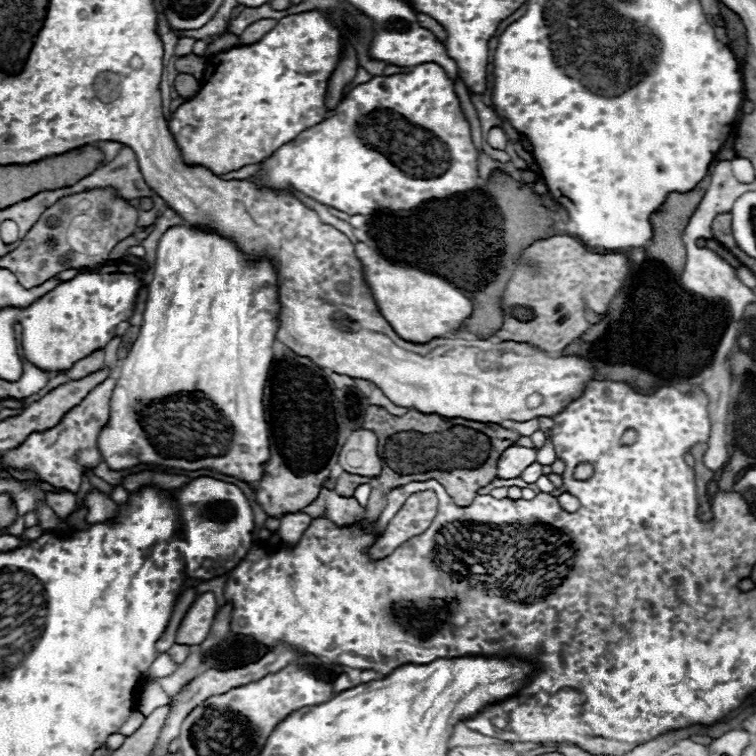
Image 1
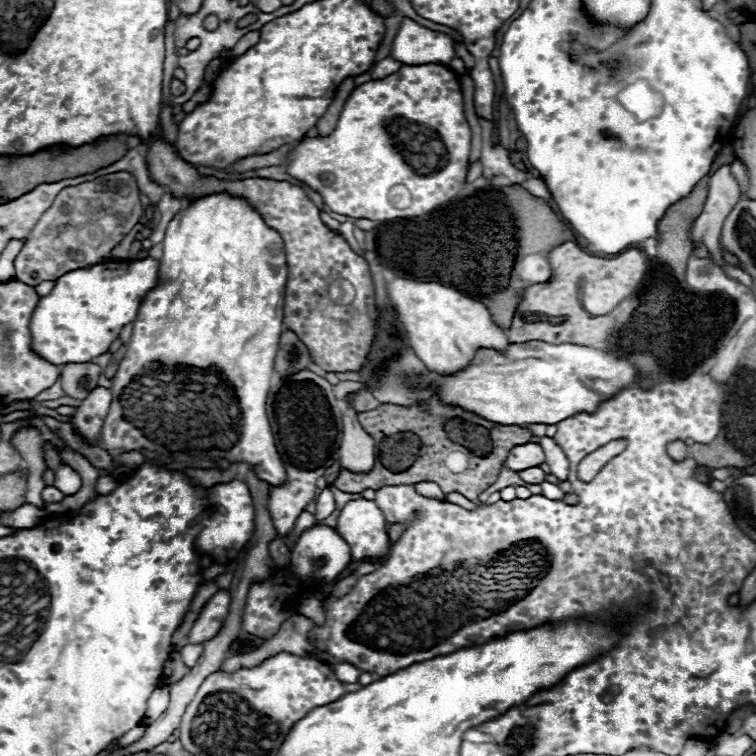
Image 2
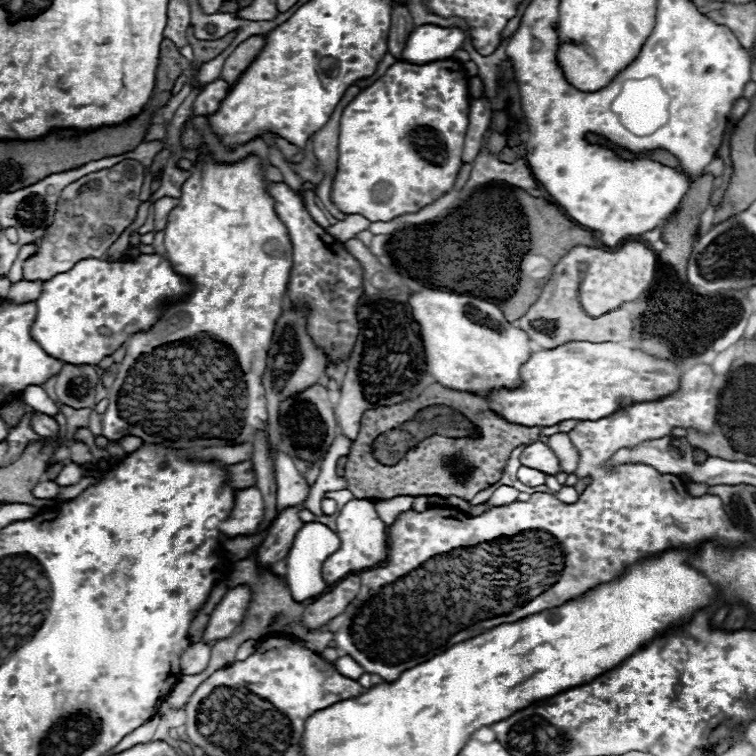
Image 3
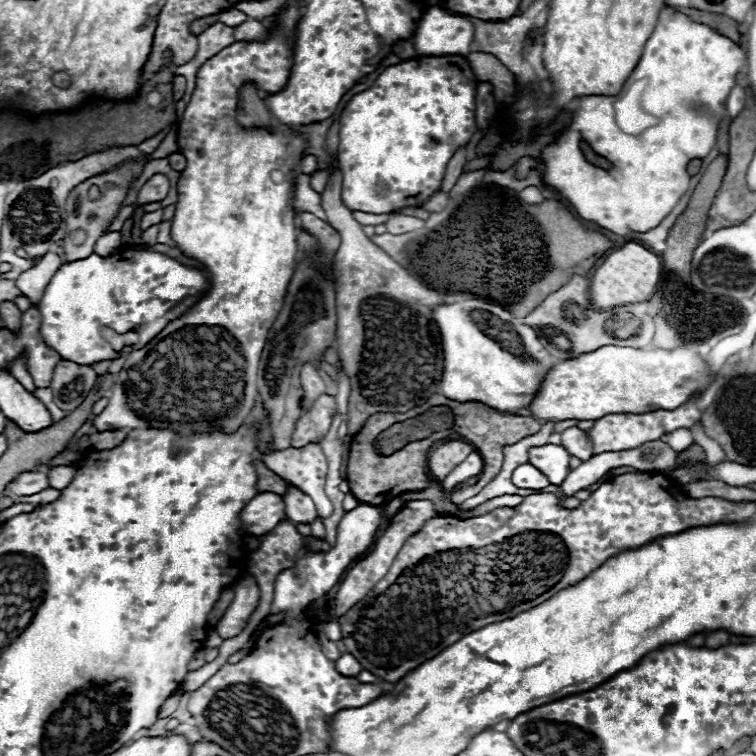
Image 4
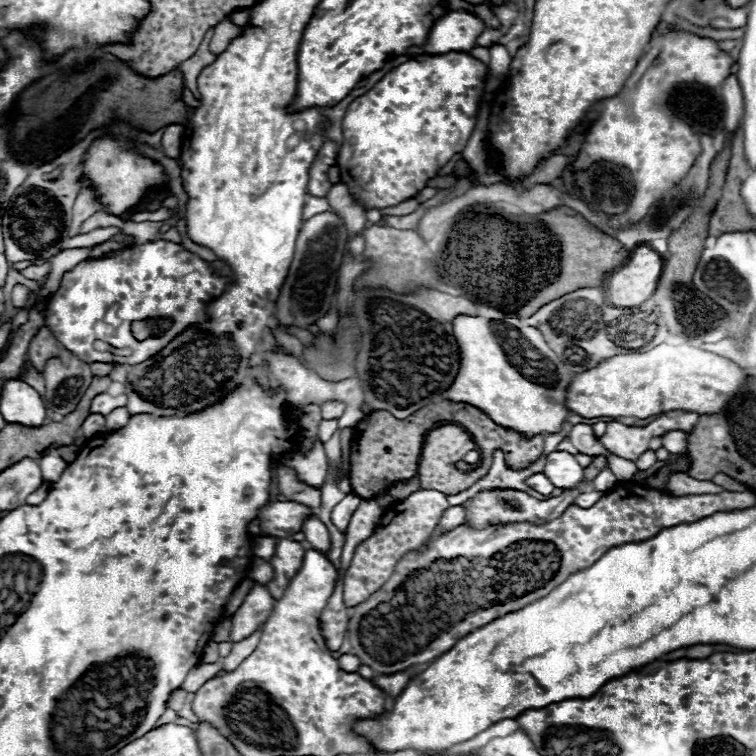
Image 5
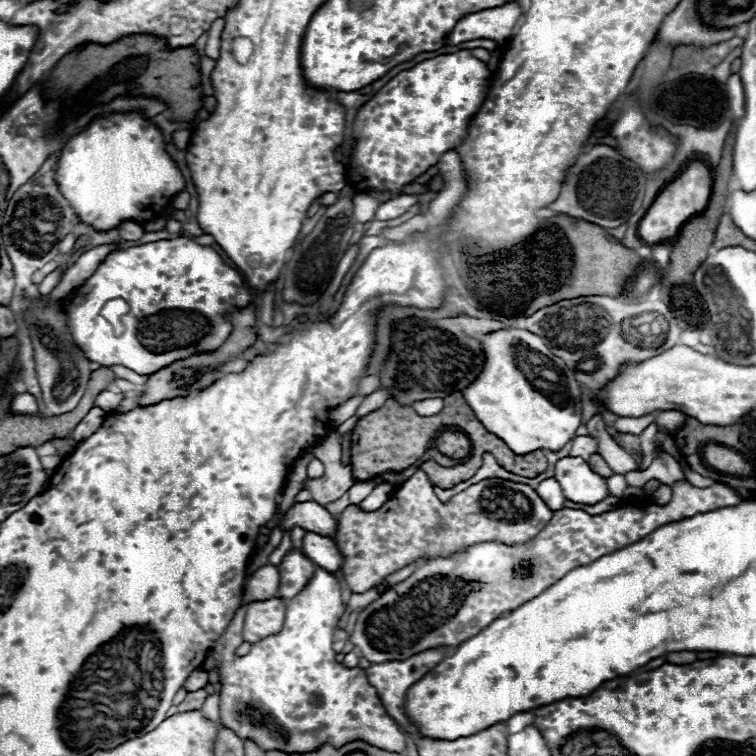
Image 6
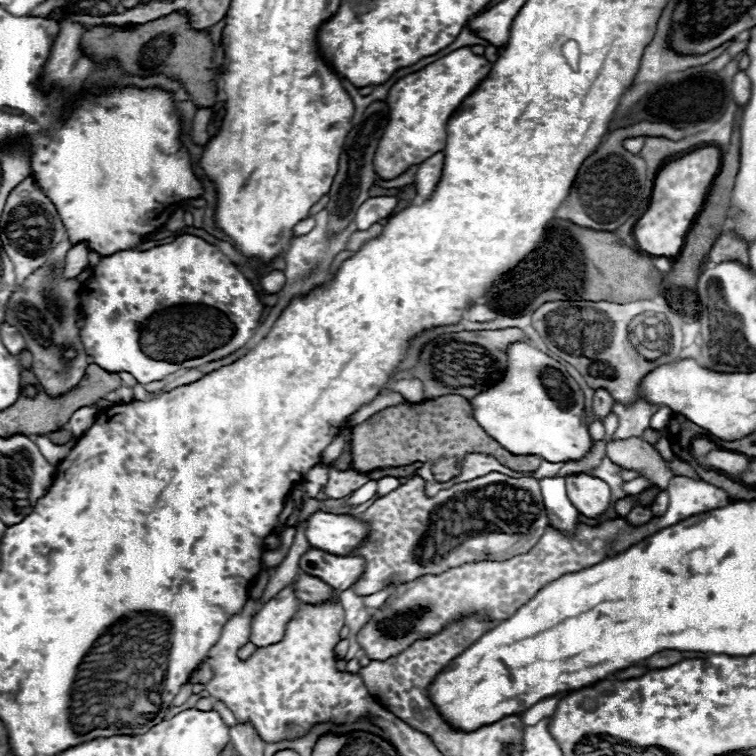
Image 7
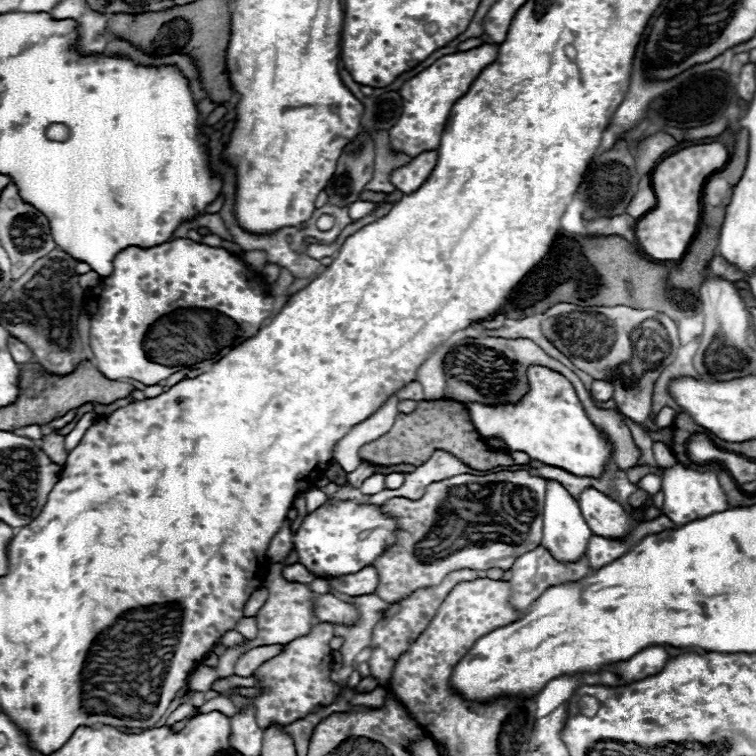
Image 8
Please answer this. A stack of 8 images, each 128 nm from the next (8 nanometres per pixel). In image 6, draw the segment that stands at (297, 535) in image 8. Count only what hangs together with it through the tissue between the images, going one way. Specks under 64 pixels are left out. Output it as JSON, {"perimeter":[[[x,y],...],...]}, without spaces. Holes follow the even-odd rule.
{"perimeter":[[[298,502],[296,506],[292,506],[286,512],[282,528],[286,530],[292,526],[302,526],[308,532],[328,536],[328,538],[332,538],[338,532],[338,522],[318,502]]]}

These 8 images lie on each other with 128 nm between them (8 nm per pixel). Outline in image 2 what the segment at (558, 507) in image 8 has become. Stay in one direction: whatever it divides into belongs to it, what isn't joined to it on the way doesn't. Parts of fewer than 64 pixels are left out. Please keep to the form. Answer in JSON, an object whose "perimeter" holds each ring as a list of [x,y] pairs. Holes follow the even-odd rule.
{"perimeter":[[[526,468],[526,470],[522,470],[520,472],[520,478],[524,480],[524,482],[528,482],[528,484],[542,484],[546,478],[544,478],[546,474],[540,470],[540,468]]]}

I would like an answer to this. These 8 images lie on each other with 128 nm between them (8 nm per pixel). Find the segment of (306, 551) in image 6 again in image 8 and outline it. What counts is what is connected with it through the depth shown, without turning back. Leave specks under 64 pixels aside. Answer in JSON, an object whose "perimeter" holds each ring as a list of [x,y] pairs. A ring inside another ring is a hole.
{"perimeter":[[[290,564],[282,570],[284,580],[288,582],[298,582],[298,584],[310,584],[316,576],[310,574],[306,568],[302,568],[302,564]],[[374,566],[362,568],[362,572],[356,572],[354,576],[342,576],[338,580],[328,580],[334,590],[348,594],[348,596],[364,596],[364,594],[374,594],[378,588],[378,572]]]}

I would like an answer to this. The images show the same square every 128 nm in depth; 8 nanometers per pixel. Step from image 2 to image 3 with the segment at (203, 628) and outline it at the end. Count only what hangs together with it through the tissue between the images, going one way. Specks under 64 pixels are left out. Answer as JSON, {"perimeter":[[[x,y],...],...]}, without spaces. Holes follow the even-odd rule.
{"perimeter":[[[246,584],[230,588],[220,600],[218,608],[212,612],[206,632],[202,636],[202,642],[222,640],[222,638],[232,636],[236,628],[240,626],[240,622],[244,620],[250,600],[252,600],[252,592]]]}

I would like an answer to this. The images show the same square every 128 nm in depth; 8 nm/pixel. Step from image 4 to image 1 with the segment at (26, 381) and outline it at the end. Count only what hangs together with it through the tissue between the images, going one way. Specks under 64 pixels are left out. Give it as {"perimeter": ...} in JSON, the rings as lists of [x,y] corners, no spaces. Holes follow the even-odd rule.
{"perimeter":[[[106,378],[78,406],[66,412],[64,418],[54,428],[46,432],[34,432],[28,436],[28,440],[20,448],[8,450],[4,454],[4,462],[16,468],[34,468],[36,474],[50,486],[76,494],[80,490],[84,470],[94,468],[102,462],[102,456],[98,450],[98,434],[110,418],[110,396],[114,386],[116,386],[116,380]]]}

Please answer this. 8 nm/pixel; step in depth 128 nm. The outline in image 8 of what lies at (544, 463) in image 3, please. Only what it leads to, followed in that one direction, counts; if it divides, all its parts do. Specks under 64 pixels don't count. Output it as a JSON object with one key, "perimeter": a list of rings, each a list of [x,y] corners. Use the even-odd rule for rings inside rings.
{"perimeter":[[[588,488],[582,492],[578,504],[588,528],[596,536],[604,536],[610,540],[624,540],[630,534],[632,530],[630,516],[616,500],[604,496],[594,488]]]}

